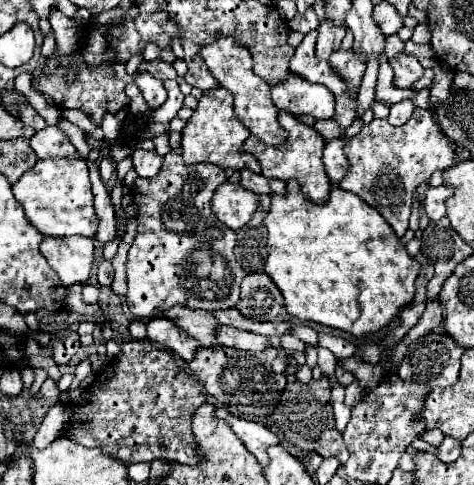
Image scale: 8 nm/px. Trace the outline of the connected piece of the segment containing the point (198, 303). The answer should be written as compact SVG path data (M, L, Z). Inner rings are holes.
M167 153L167 155L163 157L163 167L161 167L161 171L157 173L157 177L151 177L151 179L141 179L141 177L139 177L139 179L137 179L137 181L133 183L133 197L135 197L135 201L137 201L137 207L139 207L139 217L137 217L137 223L139 223L139 227L137 227L137 235L135 235L135 241L133 241L133 245L131 245L131 249L129 249L129 257L127 257L127 263L125 263L125 273L127 273L127 305L129 305L129 311L131 311L131 313L133 313L133 315L135 315L137 319L141 319L141 321L147 321L147 319L153 319L153 317L159 317L159 315L163 315L165 311L169 311L169 309L171 309L173 305L185 305L185 307L189 307L189 309L205 309L205 311L219 311L219 309L233 309L233 307L237 305L237 301L239 301L239 283L241 283L241 279L243 279L243 277L245 277L247 273L245 273L245 269L243 269L243 267L241 267L241 265L237 263L237 259L235 259L235 253L233 253L233 247L235 247L235 231L231 231L231 229L229 229L227 225L221 225L221 221L217 221L217 217L215 217L215 213L211 211L211 197L213 197L213 193L215 193L215 189L217 189L219 185L223 185L225 181L227 181L227 177L225 177L225 173L223 173L223 169L221 169L221 167L217 167L217 165L205 165L205 163L201 163L201 165L185 165L185 163L181 161L181 155L179 155L179 153ZM195 249L209 249L209 251L213 251L213 253L219 253L219 255L221 255L221 257L225 259L225 263L229 265L229 285L227 285L227 289L229 289L229 293L227 293L227 295L223 295L223 293L221 293L221 287L223 287L223 283L219 283L219 287L215 285L215 299L213 299L213 301L205 301L205 299L197 299L197 297L195 297L195 293L193 293L193 291L195 291L197 287L189 287L191 291L187 291L187 289L183 289L183 287L181 287L181 275L183 275L183 271L185 271L185 257L187 257L187 255L191 255L191 253L193 253Z

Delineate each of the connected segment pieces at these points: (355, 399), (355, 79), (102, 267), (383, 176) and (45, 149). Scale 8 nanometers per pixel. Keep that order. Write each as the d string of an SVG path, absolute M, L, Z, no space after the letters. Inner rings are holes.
M358 380L345 387L345 404L353 408L357 403L363 400L363 392L359 386Z
M337 49L337 53L333 53L333 57L329 57L329 63L347 81L347 85L351 85L351 87L361 85L361 79L365 73L365 61L353 49Z
M101 259L101 263L97 265L97 281L101 287L109 287L113 283L113 277L115 277L115 271L113 271L113 265L105 259Z
M415 107L413 117L401 127L389 125L387 119L373 119L369 125L363 125L359 135L345 141L345 157L349 161L349 173L339 181L339 187L359 195L367 205L373 205L393 227L397 237L403 237L409 229L413 191L429 181L435 171L453 165L455 147L451 139L439 131L433 115L427 109Z
M45 127L37 131L31 139L31 147L37 153L39 159L47 157L69 157L69 155L79 155L75 147L71 145L69 137L59 129L59 127Z

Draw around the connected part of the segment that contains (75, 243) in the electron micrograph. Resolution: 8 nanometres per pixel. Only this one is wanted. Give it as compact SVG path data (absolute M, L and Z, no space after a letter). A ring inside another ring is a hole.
M45 237L41 243L41 253L51 265L51 269L59 275L61 283L65 287L71 287L75 283L85 285L93 273L93 261L95 261L95 245L87 237L63 237L63 239L53 239Z

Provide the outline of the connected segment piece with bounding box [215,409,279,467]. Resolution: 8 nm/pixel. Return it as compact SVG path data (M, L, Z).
M217 409L215 413L219 419L227 421L233 427L233 433L243 441L243 445L257 457L257 461L261 463L261 467L265 467L269 463L267 457L267 447L271 445L279 445L279 437L275 433L271 433L265 425L255 423L255 421L245 421L239 419L231 413L227 413L225 409Z

